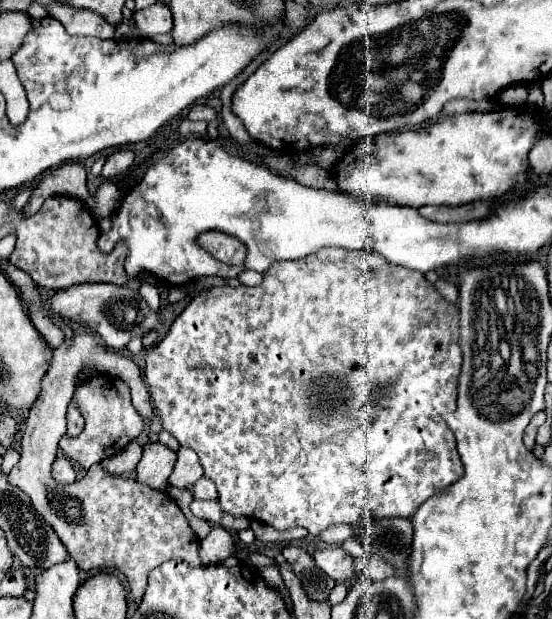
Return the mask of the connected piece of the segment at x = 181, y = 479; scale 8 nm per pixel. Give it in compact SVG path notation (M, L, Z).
M180 448L176 452L178 460L176 460L176 466L169 477L169 484L171 486L178 486L178 488L190 488L196 480L202 478L202 464L196 456L194 450L188 450L188 448Z

